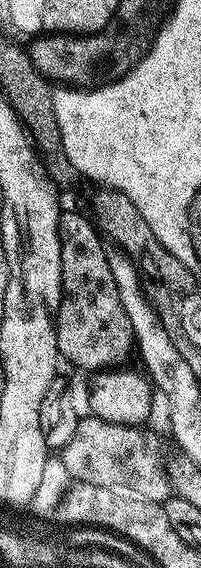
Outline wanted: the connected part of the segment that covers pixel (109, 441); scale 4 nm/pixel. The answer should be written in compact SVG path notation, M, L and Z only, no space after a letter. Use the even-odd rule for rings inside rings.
M95 418L77 419L76 429L70 442L59 453L58 458L73 481L96 483L104 487L125 487L138 495L163 505L170 495L165 465L152 453L144 441L140 428L125 424L111 424Z

